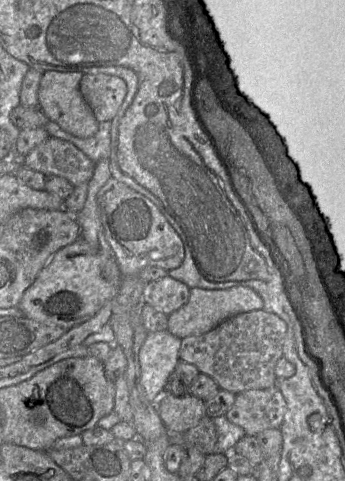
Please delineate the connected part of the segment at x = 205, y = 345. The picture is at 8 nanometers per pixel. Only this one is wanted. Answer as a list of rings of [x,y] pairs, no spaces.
[[[264,310],[241,313],[224,320],[207,333],[187,336],[181,339],[179,359],[193,364],[199,373],[204,373],[211,377],[220,389],[234,394],[246,390],[270,388],[277,385],[275,366],[277,361],[283,356],[282,351],[286,331],[286,323],[276,314]]]

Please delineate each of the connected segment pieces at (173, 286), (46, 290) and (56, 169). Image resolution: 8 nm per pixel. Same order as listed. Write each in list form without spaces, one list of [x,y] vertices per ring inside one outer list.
[[[167,275],[146,283],[143,303],[168,316],[187,303],[189,294],[190,288],[185,283]]]
[[[82,237],[59,249],[39,272],[33,284],[24,292],[17,306],[24,316],[39,323],[70,329],[91,319],[107,302],[118,294],[119,288],[111,285],[102,275],[100,255]]]
[[[49,136],[25,157],[23,166],[45,176],[61,176],[74,187],[88,183],[95,163],[73,143]]]

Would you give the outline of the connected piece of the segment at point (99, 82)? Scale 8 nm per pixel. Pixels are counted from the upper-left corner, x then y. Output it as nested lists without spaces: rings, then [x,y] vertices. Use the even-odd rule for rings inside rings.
[[[84,73],[79,90],[98,122],[111,121],[127,93],[120,77],[98,73]]]

